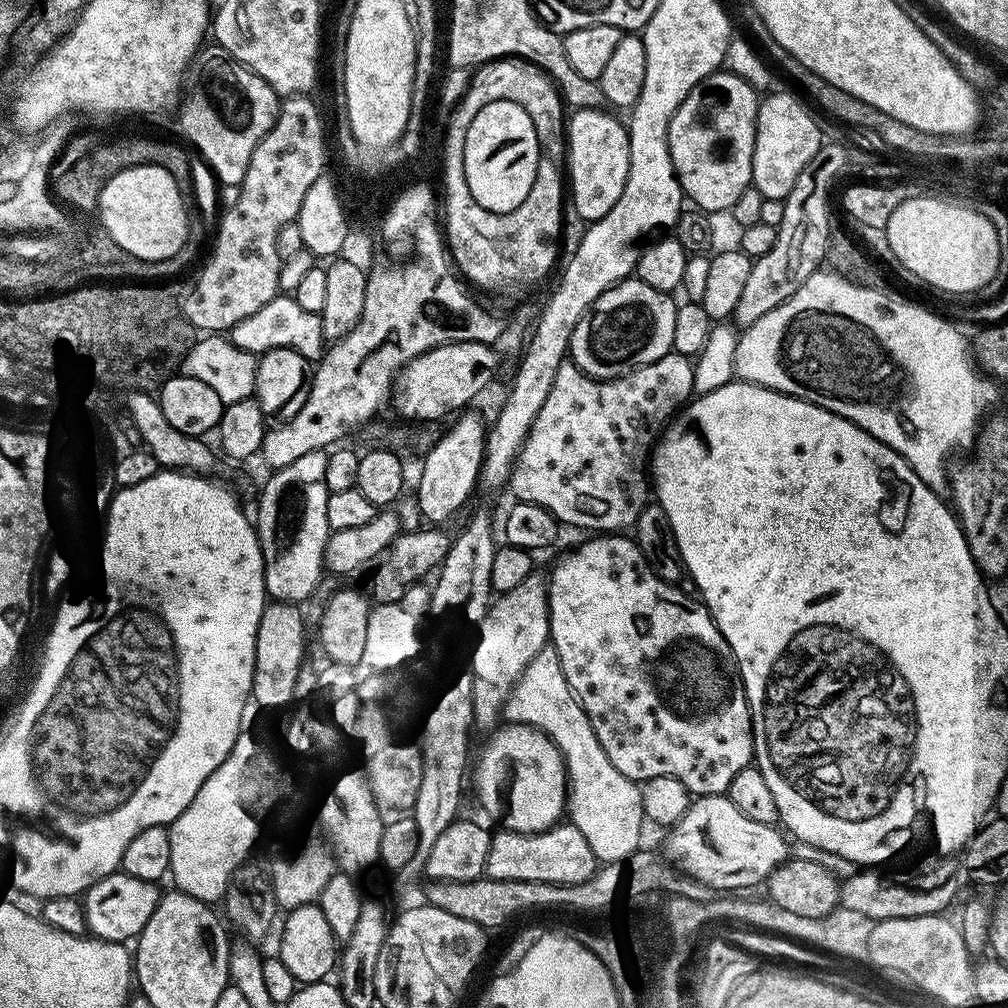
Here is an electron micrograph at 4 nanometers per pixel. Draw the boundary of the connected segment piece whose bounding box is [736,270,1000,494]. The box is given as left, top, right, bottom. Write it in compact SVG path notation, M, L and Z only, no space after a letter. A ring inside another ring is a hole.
M817 270L802 282L800 289L786 302L782 302L774 310L770 310L770 314L762 314L762 318L758 318L758 322L743 329L742 335L736 342L736 376L749 384L761 384L763 388L772 388L776 392L784 392L788 396L796 396L799 400L817 404L850 422L854 422L862 430L866 430L871 436L894 449L912 467L914 474L918 474L918 478L922 478L922 482L926 482L930 491L940 494L943 493L943 488L945 491L950 484L948 455L955 448L968 450L973 447L978 429L989 411L987 408L999 398L1000 392L996 389L998 387L997 381L982 374L978 367L973 353L970 351L969 337L967 340L950 321L943 320L938 313L931 312L930 309L923 308L920 304L899 300L898 297L892 295L888 292L879 292L878 290L870 290L866 286L852 284L831 270Z

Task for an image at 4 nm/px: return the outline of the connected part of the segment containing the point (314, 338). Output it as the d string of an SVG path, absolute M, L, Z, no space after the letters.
M278 294L262 310L250 314L250 318L242 318L230 330L230 339L234 346L253 354L263 354L275 348L293 348L302 358L318 362L326 351L326 341L322 334L322 318L319 312L302 310L298 306L295 295Z

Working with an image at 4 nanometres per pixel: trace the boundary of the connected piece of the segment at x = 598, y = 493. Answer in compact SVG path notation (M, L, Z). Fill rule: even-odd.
M671 351L667 356L658 358L658 362L635 368L613 380L595 380L593 376L586 375L578 365L571 362L558 366L558 374L554 374L554 386L550 386L550 394L546 394L546 402L542 402L542 410L538 410L526 442L518 454L516 465L512 467L510 489L512 488L513 494L516 495L515 499L522 504L537 504L550 510L550 514L554 514L554 518L564 526L573 524L576 528L596 528L592 530L600 534L616 534L621 530L631 529L636 523L638 514L642 514L644 505L650 500L650 480L646 475L646 469L650 464L650 453L666 425L689 403L693 395L692 365L693 361L689 357Z

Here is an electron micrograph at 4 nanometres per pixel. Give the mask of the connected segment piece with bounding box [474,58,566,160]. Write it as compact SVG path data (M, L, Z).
M501 58L489 60L487 64L479 65L474 75L480 78L480 105L486 106L490 102L504 100L504 84L508 84L508 100L517 104L520 96L524 96L524 104L528 104L526 114L530 114L530 122L534 122L534 132L538 137L542 152L547 150L548 144L552 144L552 152L545 156L550 160L558 160L563 156L556 152L556 148L566 148L566 124L560 121L560 108L562 109L562 97L555 84L541 68L535 64L529 64L527 60L519 58Z

